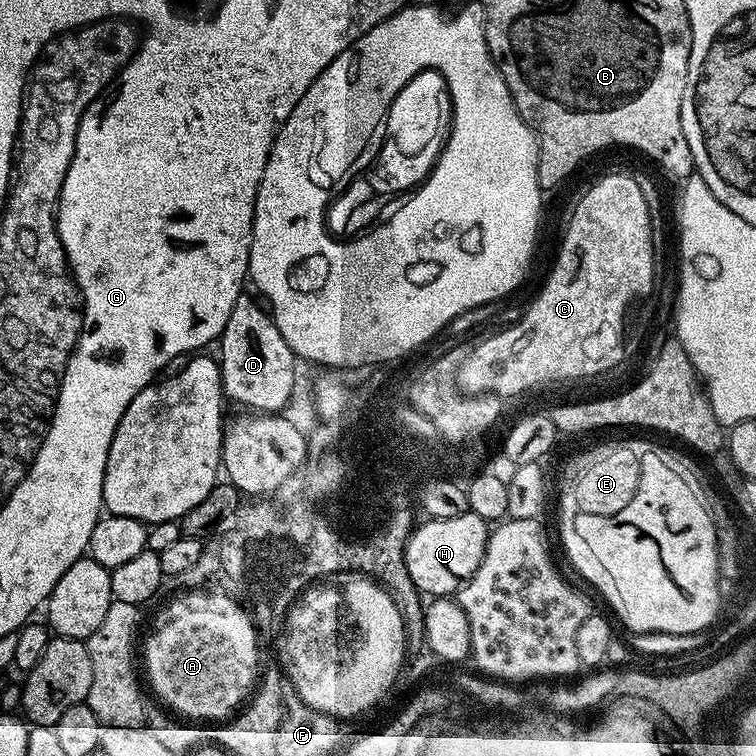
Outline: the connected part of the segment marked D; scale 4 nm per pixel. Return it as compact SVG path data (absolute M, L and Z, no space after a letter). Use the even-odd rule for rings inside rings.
M241 294L238 302L232 304L230 318L226 318L218 344L218 363L225 397L231 403L233 400L241 404L244 410L283 413L296 388L298 358L290 350L286 338L282 338L271 315L265 309L263 312L248 294Z

